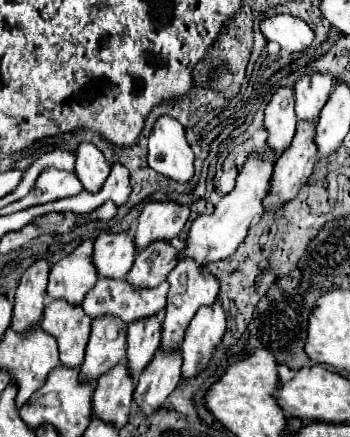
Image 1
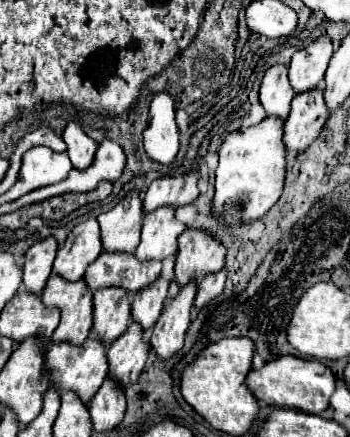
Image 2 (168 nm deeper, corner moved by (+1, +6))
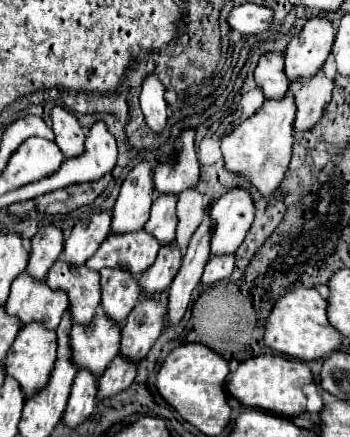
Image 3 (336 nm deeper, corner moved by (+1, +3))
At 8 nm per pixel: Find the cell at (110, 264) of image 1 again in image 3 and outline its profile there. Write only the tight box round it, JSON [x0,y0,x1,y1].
[111,163,153,235]

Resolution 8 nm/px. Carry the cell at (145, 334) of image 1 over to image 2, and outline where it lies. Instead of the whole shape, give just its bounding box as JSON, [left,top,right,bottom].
[131,276,169,330]

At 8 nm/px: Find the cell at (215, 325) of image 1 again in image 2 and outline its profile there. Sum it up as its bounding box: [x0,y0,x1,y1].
[195,270,227,310]

